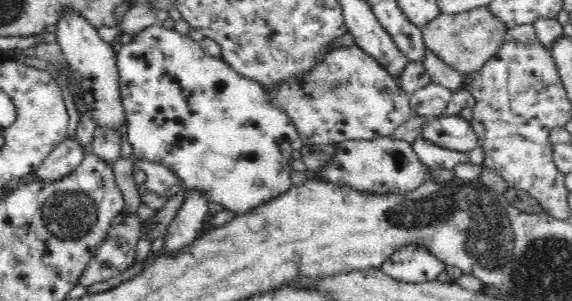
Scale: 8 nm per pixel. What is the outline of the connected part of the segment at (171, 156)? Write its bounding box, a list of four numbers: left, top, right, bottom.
[117,22,298,238]

